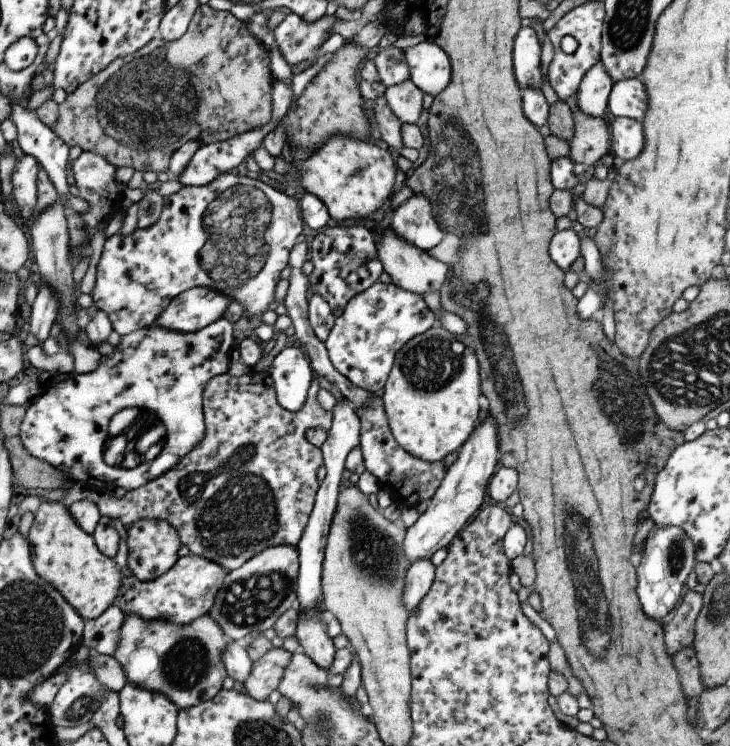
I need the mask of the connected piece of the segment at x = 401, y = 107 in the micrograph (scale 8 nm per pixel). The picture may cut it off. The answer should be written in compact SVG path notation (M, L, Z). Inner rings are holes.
M407 78L401 84L386 87L383 98L399 122L415 125L423 109L421 106L423 93L411 79Z

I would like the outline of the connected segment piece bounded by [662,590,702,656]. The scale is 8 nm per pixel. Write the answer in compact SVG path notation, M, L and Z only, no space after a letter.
M684 590L683 600L675 609L675 614L665 626L662 626L667 654L673 656L681 648L692 644L694 624L702 605L702 596L692 590Z

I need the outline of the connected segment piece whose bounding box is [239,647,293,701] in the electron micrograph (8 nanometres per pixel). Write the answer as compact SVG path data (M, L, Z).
M272 647L251 663L249 676L245 682L242 682L239 689L253 700L265 700L277 688L291 656L293 653L285 651L281 647Z

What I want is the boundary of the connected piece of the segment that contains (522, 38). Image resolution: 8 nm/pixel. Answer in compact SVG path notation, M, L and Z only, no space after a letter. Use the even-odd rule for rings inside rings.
M531 27L521 28L513 40L513 76L519 88L539 88L542 84L539 49L540 43L534 30Z

